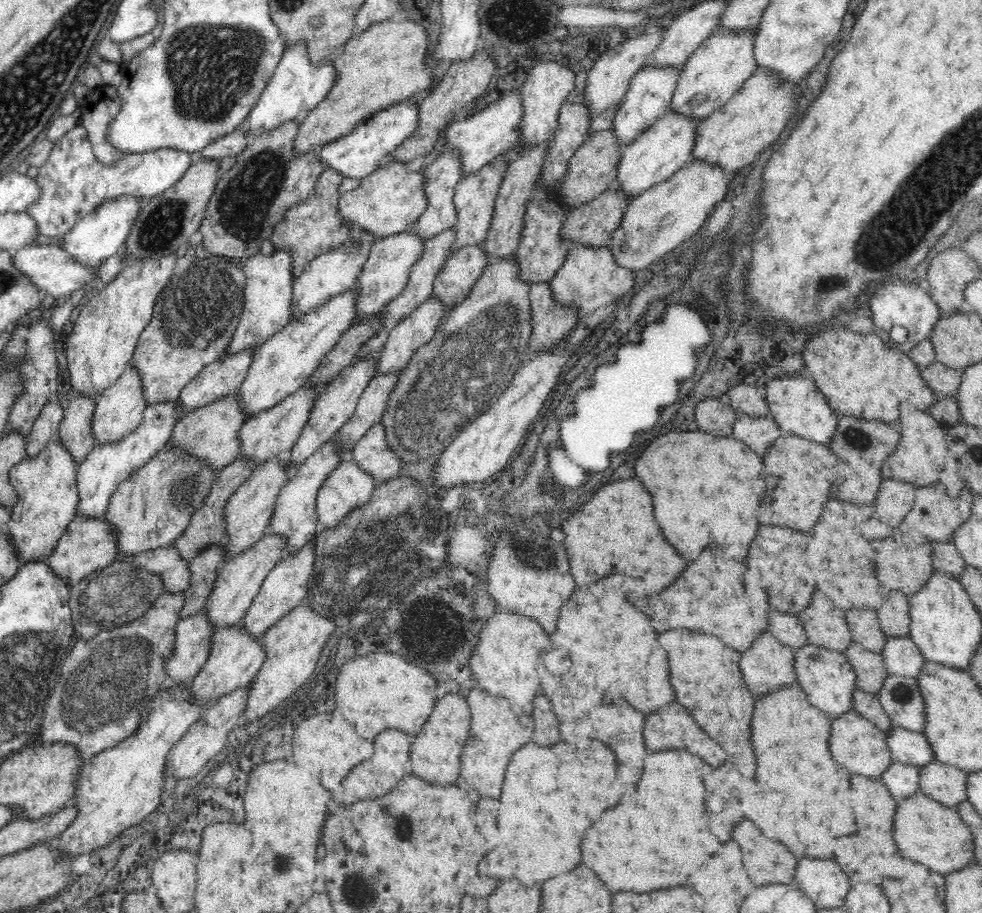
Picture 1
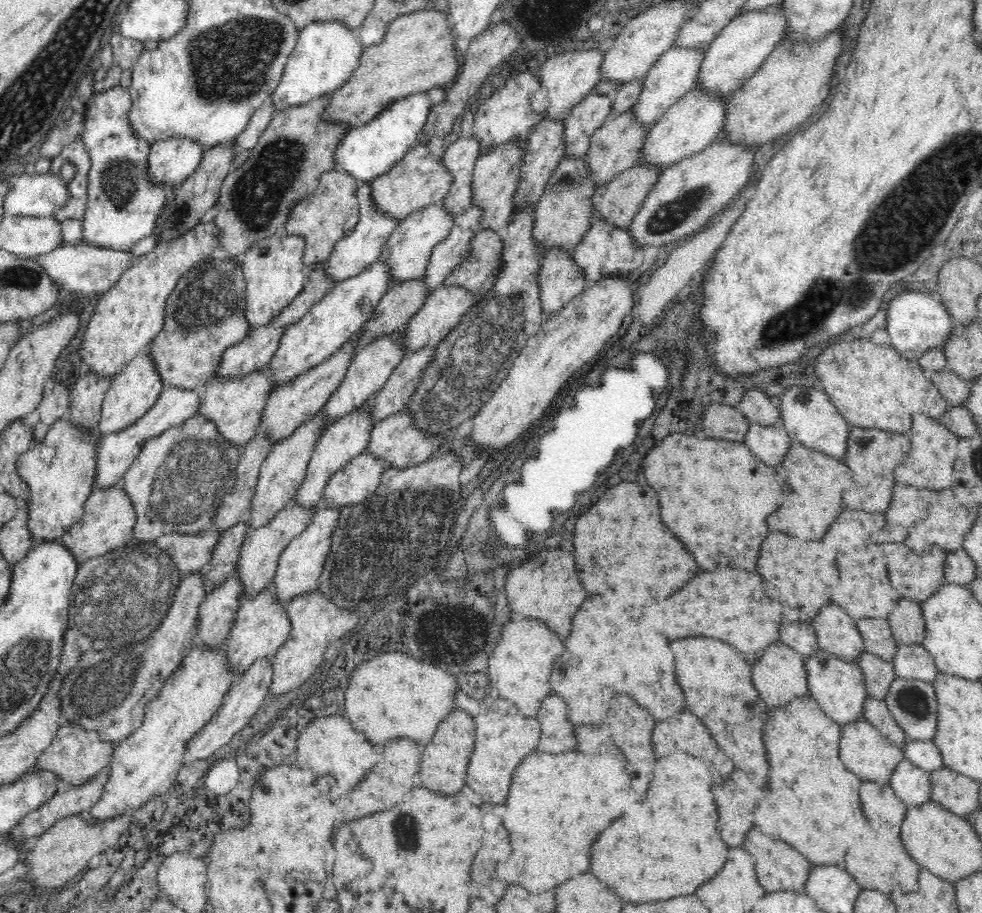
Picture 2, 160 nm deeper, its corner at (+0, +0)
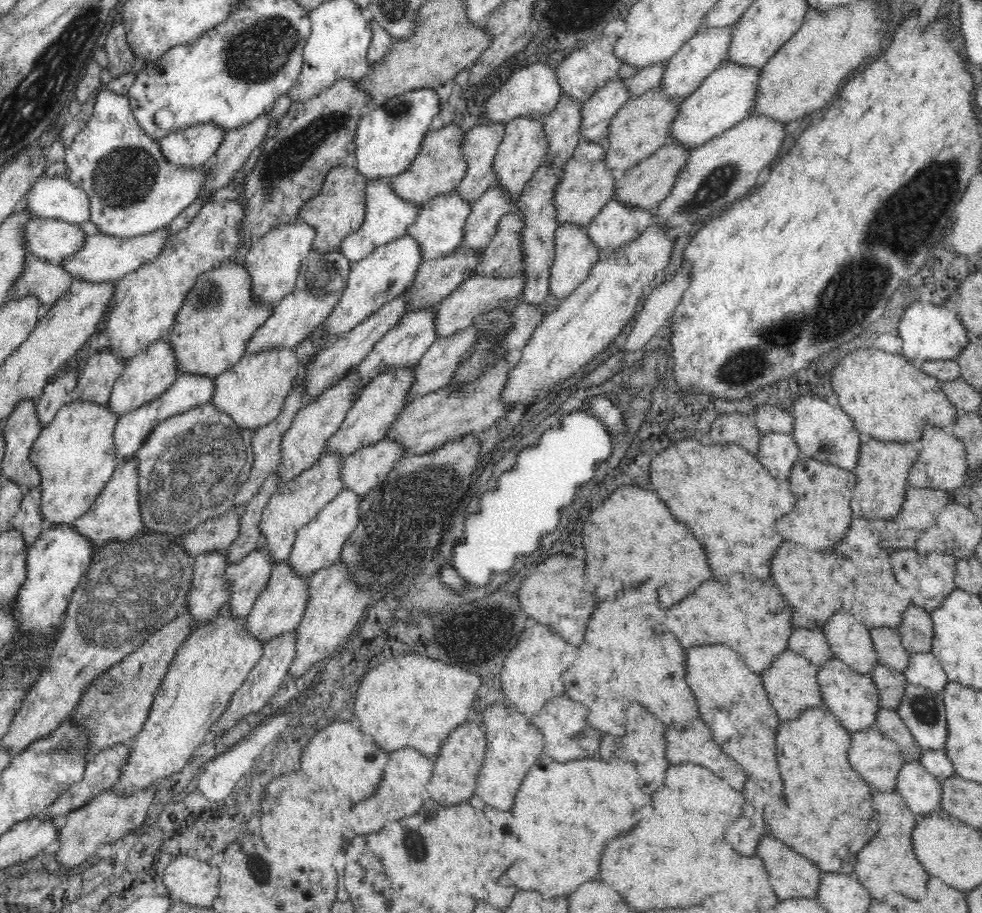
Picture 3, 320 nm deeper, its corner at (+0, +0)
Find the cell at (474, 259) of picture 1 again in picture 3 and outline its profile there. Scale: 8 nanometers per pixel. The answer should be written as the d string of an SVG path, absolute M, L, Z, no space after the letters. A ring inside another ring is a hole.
M517 212L504 215L497 224L493 239L485 246L473 274L506 279L524 268L521 229L525 222Z

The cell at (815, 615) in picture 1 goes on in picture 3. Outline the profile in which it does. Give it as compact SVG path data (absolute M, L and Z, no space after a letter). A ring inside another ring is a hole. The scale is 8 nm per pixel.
M846 610L833 613L822 628L834 658L844 661L854 672L870 675L879 664L871 629Z

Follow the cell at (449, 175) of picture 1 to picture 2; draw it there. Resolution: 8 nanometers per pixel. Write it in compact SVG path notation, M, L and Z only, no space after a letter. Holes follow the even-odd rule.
M473 136L469 138L460 137L458 140L444 148L443 159L441 162L453 176L453 183L449 188L448 194L442 200L445 210L448 210L449 214L456 216L461 215L464 214L464 211L467 208L473 206L473 172L476 161L482 154L484 154L484 152L481 152L481 143Z

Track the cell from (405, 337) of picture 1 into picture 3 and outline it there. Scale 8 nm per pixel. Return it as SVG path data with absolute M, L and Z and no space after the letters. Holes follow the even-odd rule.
M474 274L437 304L437 315L434 317L437 335L440 337L452 336L459 330L470 326L476 317L485 315L489 309L496 308L497 305L511 309L516 304L517 296L521 294L524 287L524 275L516 274L516 276L508 276L506 279L502 279L496 276Z

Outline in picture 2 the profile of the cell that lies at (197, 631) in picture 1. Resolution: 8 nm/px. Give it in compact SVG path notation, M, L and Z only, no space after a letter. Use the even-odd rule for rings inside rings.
M236 574L207 593L199 608L197 642L199 646L218 647L232 630L244 587Z

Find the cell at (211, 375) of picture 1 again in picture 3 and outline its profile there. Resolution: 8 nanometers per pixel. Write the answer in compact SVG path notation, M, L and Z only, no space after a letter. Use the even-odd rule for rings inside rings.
M340 251L304 257L294 292L287 294L273 308L268 320L245 345L246 354L254 355L256 352L274 350L275 347L295 350L305 337L320 329L347 287L351 264Z

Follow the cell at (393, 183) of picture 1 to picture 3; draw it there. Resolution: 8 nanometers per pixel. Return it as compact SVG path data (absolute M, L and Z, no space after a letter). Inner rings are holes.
M451 123L430 130L421 144L420 152L406 169L406 172L391 177L390 186L393 191L401 199L407 200L409 203L420 204L420 206L435 196L454 191L464 178L467 169L467 163L461 148L464 141L464 126Z

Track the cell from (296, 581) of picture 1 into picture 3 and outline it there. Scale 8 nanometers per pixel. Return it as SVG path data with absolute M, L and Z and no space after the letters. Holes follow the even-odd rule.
M342 489L336 498L296 533L292 552L288 558L289 566L304 577L311 577L316 571L330 567L341 558L341 550L345 540L356 530L359 523L359 506L364 496L356 492Z

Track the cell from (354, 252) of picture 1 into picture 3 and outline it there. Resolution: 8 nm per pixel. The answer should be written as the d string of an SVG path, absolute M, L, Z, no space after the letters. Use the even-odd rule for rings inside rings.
M391 177L369 179L365 188L365 219L356 232L349 234L340 245L339 251L348 260L355 263L369 256L382 244L390 242L406 234L409 225L416 220L420 212L420 204L409 203L401 199L390 186Z

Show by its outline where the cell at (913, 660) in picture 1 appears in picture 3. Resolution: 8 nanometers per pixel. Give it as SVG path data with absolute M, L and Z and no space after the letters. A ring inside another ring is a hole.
M909 653L909 665L905 670L908 683L922 685L932 692L941 693L949 678L940 661L930 653Z

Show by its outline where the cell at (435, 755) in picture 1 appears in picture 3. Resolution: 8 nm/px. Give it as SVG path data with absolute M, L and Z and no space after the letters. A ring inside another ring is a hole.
M466 722L464 726L454 730L441 745L441 749L434 758L435 768L427 786L430 798L444 807L451 804L468 803L474 796L486 749L488 749L487 740L482 728L476 722Z

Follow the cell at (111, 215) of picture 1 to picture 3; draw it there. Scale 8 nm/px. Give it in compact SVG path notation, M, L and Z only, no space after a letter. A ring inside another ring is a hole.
M107 89L101 90L98 93L91 118L85 127L75 135L72 144L65 148L65 162L68 167L66 178L68 178L72 184L80 187L81 190L89 196L89 212L91 215L91 221L98 226L98 229L100 229L99 233L119 237L120 239L148 235L149 233L160 231L161 229L164 229L165 226L169 225L170 222L180 214L180 212L190 206L190 204L200 196L201 186L205 183L206 166L209 167L209 165L203 165L196 168L173 166L173 164L170 163L162 154L159 141L148 136L146 131L139 125L139 122L133 115L133 110L129 105L129 98L120 96L118 93L109 92Z

